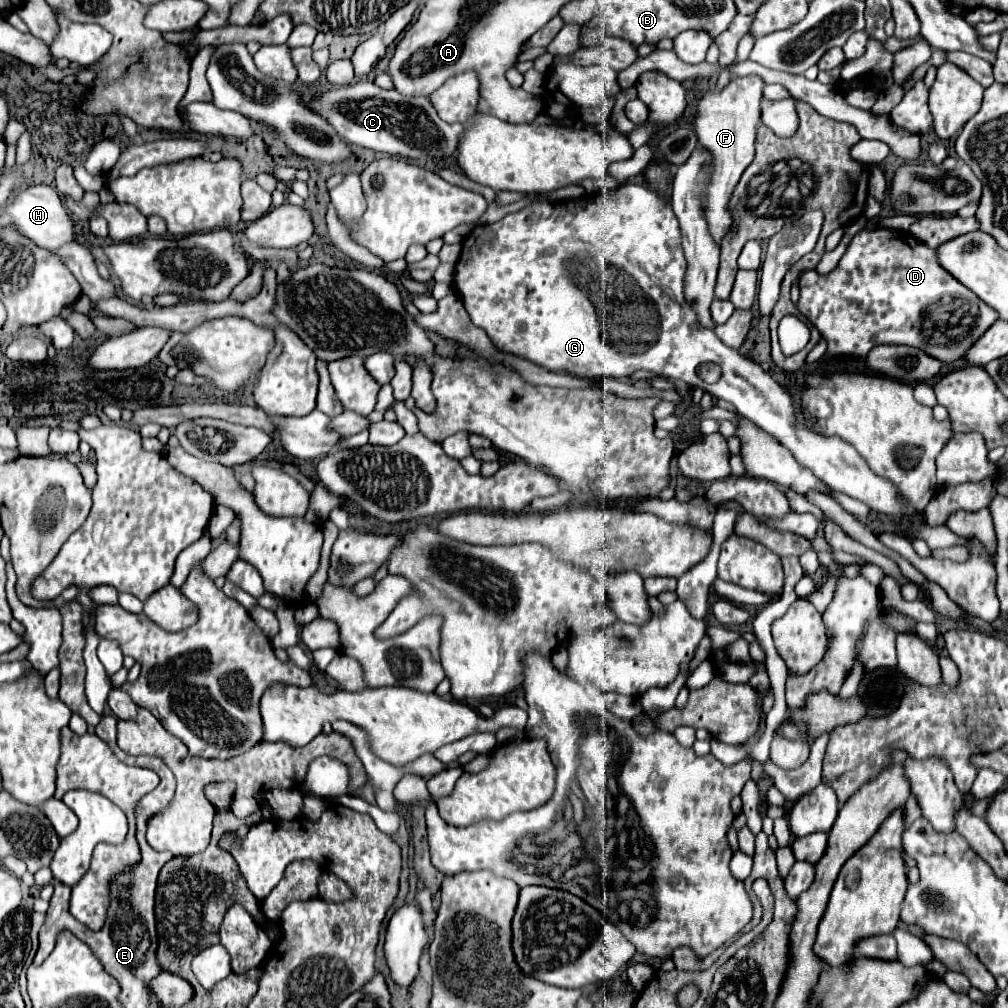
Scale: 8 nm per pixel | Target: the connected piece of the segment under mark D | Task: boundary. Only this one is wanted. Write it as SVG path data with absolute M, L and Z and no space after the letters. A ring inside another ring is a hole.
M858 231L832 273L816 275L814 271L808 271L798 279L798 283L798 309L828 341L830 355L866 357L874 345L892 343L918 347L940 361L954 361L960 359L974 339L978 339L998 319L996 311L986 307L938 263L936 249L918 243L918 239L914 239L908 231ZM942 295L972 303L978 309L978 323L974 323L974 331L972 335L966 335L966 339L946 343L946 347L934 347L934 343L926 343L926 339L922 339L922 305L932 305L942 299Z

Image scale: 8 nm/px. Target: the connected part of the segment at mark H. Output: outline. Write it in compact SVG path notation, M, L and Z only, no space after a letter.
M34 185L30 189L22 191L14 199L14 203L4 209L4 217L8 219L8 223L16 225L22 235L26 235L28 239L32 239L38 247L46 247L46 249L54 251L54 249L62 247L64 243L76 241L74 219L66 211L66 207L62 203L60 195L56 193L56 189L46 187L46 185Z

